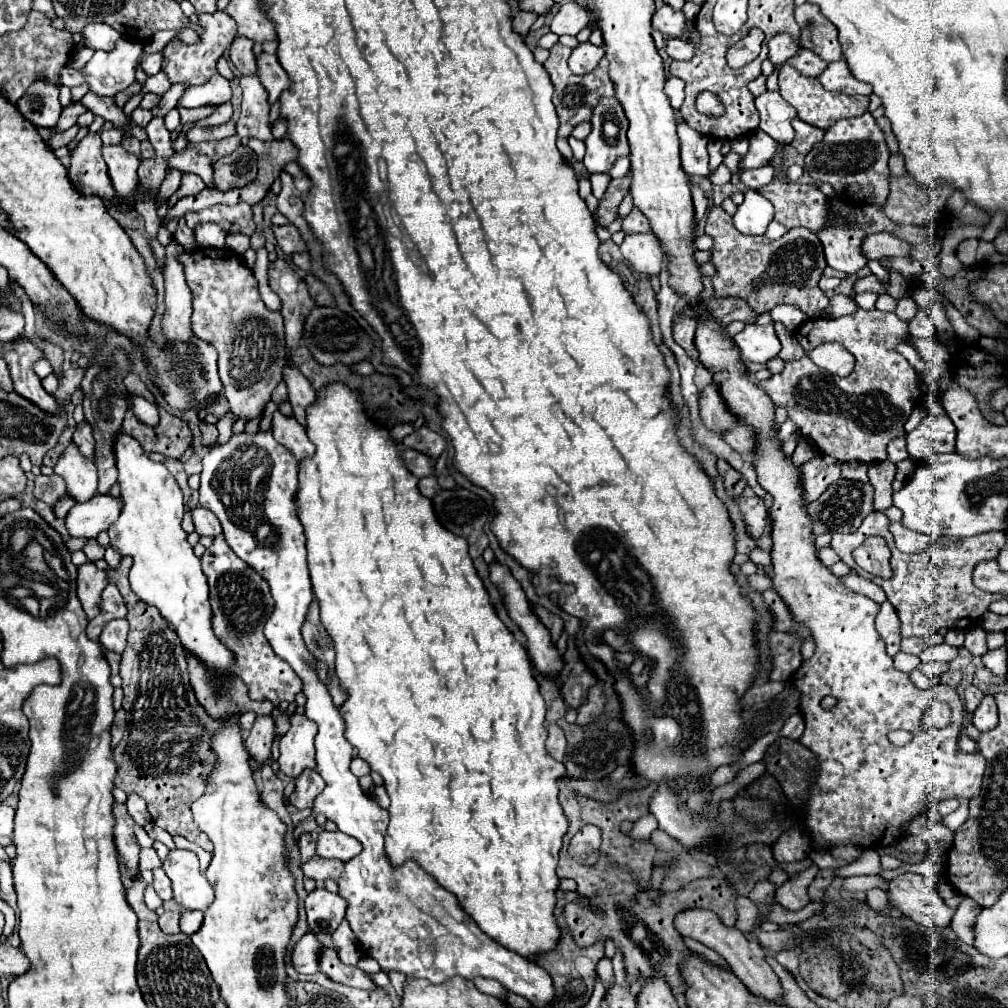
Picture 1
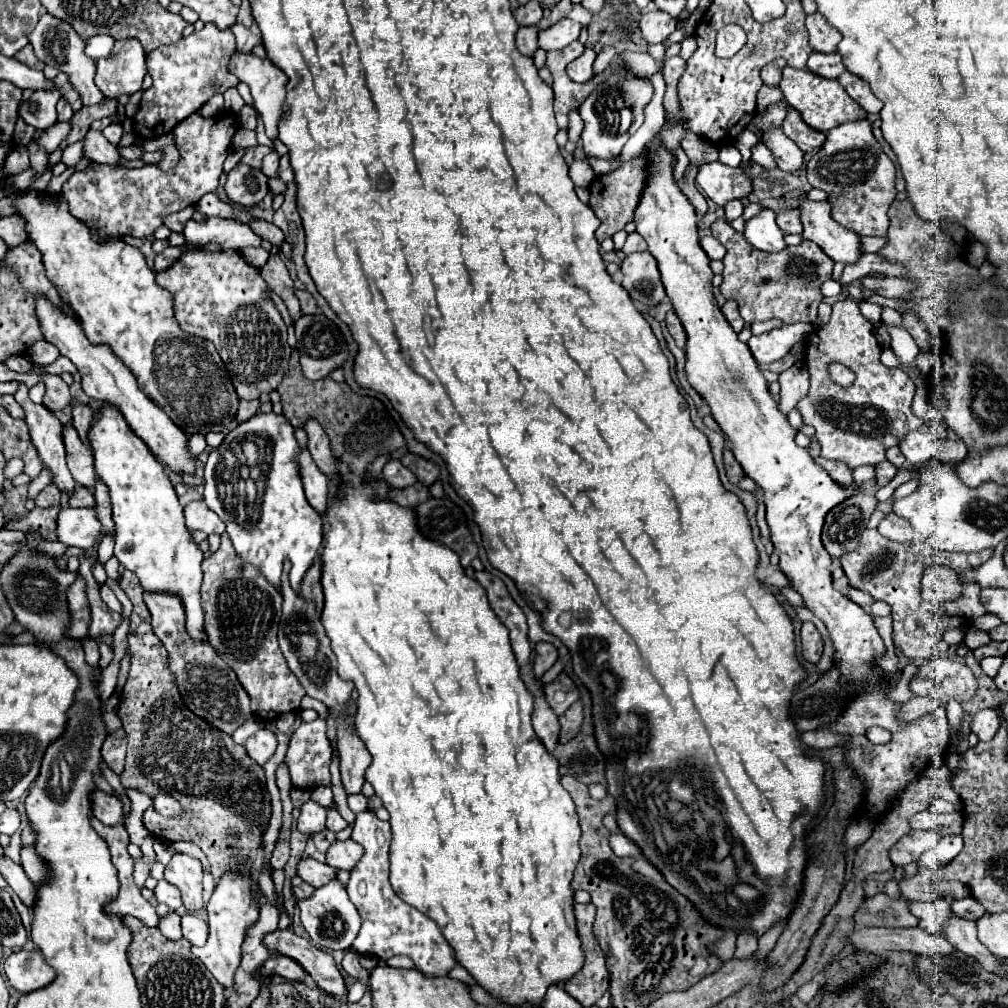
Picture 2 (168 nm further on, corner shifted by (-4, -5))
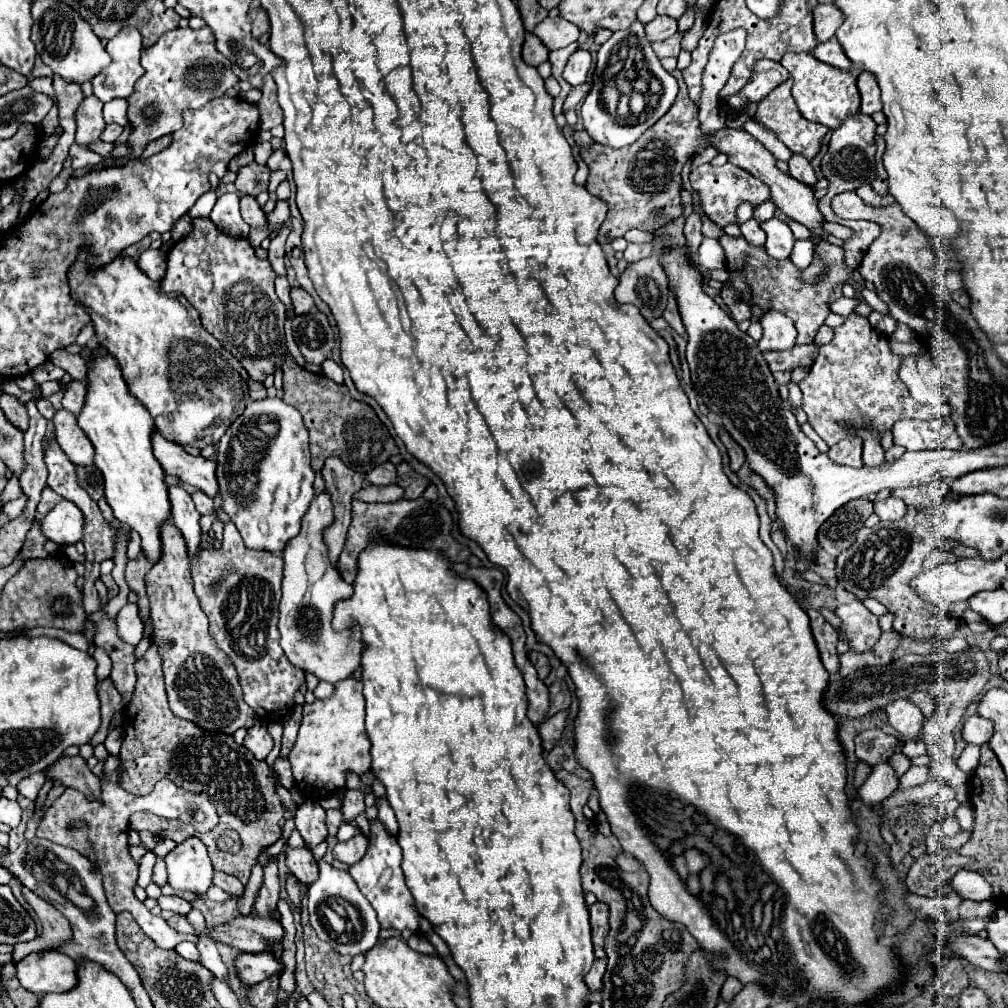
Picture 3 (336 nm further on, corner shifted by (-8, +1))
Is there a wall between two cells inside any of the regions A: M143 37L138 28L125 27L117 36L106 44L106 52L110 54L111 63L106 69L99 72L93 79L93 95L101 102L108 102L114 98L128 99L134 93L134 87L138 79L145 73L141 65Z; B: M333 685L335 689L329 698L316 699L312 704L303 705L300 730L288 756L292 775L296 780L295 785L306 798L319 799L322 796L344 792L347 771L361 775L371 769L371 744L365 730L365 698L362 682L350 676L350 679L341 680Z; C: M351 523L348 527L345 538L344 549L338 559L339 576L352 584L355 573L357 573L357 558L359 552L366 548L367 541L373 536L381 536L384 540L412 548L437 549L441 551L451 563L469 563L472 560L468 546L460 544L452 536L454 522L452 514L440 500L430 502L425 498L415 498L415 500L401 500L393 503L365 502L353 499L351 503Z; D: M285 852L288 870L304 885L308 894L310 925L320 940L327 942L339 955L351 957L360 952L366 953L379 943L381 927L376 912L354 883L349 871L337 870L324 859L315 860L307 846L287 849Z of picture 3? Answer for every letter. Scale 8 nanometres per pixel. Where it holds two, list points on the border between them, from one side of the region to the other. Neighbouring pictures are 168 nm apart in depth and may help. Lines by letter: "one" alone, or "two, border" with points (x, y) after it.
A: one
B: one
C: one
D: two, border (317, 861), (319, 875), (305, 888)

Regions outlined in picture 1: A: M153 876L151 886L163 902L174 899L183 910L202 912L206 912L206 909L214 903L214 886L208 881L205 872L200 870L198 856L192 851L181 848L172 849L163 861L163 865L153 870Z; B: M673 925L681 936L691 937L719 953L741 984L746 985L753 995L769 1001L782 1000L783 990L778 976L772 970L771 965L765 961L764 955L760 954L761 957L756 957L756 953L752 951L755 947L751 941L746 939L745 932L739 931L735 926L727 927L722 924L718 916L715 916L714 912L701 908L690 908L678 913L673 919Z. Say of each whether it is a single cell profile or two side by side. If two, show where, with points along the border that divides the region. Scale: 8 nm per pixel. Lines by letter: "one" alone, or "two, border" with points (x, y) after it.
A: two, border (161, 865), (161, 868), (169, 878), (173, 898)
B: one

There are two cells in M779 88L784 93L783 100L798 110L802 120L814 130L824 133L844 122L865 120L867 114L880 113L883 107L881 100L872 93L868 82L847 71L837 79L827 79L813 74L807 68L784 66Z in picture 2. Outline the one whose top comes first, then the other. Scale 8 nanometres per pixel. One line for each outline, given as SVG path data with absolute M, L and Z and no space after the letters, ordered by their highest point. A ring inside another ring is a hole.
M784 66L779 88L784 93L783 100L790 107L798 110L802 120L814 130L828 133L832 128L844 122L866 119L866 111L853 98L850 98L844 86L837 79L822 78L807 68Z
M844 71L837 80L844 86L850 98L853 98L867 114L880 113L883 103L874 96L874 93L872 93L872 89L866 80L847 71Z

